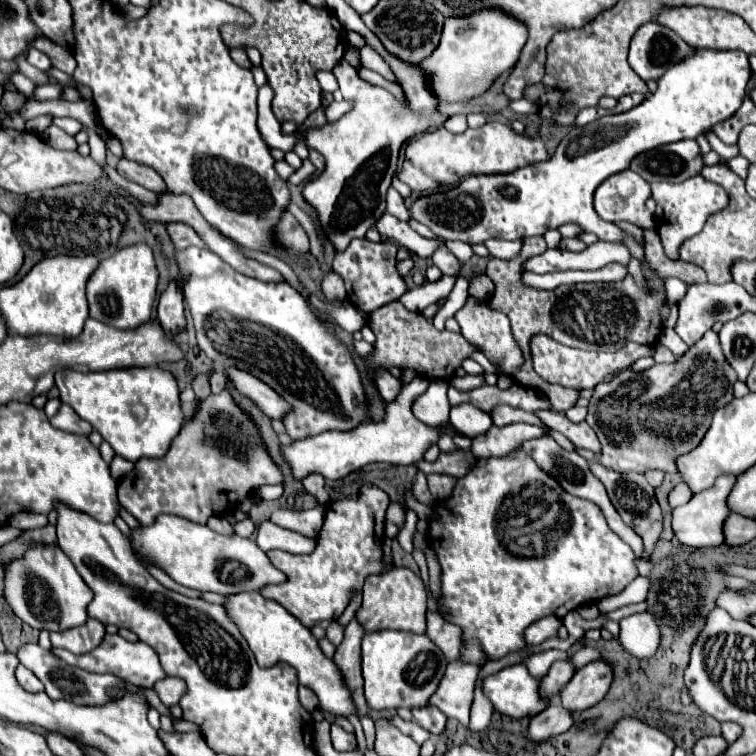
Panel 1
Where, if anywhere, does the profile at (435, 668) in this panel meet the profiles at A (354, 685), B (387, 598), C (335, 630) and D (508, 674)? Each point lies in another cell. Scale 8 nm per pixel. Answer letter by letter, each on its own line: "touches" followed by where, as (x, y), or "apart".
A: touches (363, 679)
B: touches (397, 630)
C: apart
D: apart

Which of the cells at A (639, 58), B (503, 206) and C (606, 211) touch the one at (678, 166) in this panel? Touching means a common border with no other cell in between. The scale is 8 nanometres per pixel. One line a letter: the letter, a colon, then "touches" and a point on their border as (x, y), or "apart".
A: apart
B: touches (657, 147)
C: touches (639, 175)

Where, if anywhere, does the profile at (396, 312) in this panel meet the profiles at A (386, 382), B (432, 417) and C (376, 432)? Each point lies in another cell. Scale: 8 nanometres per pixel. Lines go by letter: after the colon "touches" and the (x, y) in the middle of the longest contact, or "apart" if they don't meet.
A: touches (380, 368)
B: touches (437, 378)
C: touches (423, 375)

